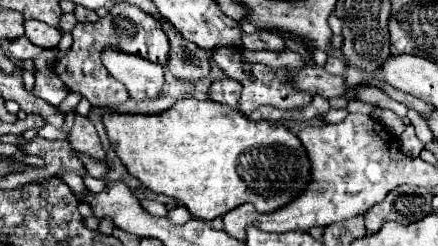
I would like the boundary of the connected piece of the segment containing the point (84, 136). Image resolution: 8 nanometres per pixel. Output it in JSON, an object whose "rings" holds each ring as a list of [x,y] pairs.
{"rings":[[[74,113],[74,127],[70,129],[68,141],[76,151],[86,153],[98,161],[104,161],[104,149],[100,145],[100,137],[98,137],[98,133],[88,117]]]}

